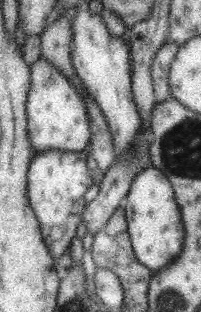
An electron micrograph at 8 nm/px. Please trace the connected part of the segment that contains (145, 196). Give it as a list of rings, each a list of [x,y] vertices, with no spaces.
[[[145,165],[136,173],[120,212],[127,222],[131,247],[140,264],[152,272],[158,272],[158,268],[166,267],[174,257],[179,256],[183,239],[181,214],[170,181],[157,168]]]

